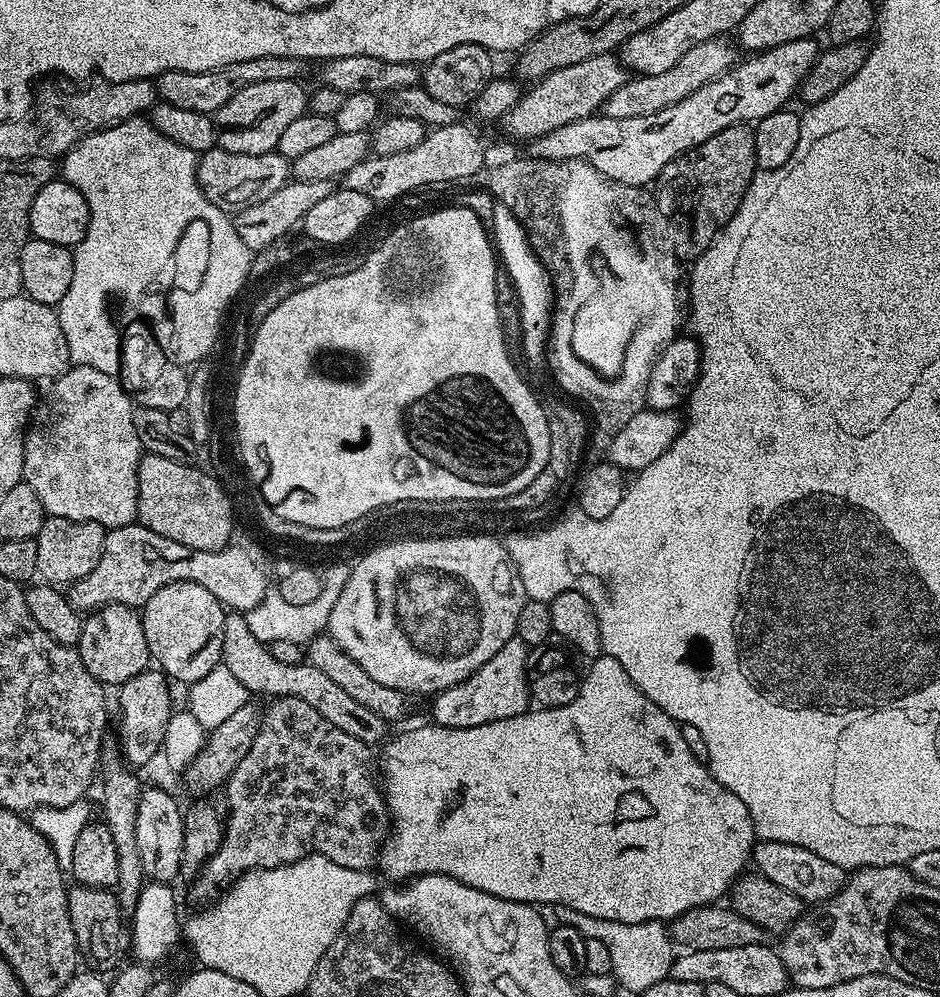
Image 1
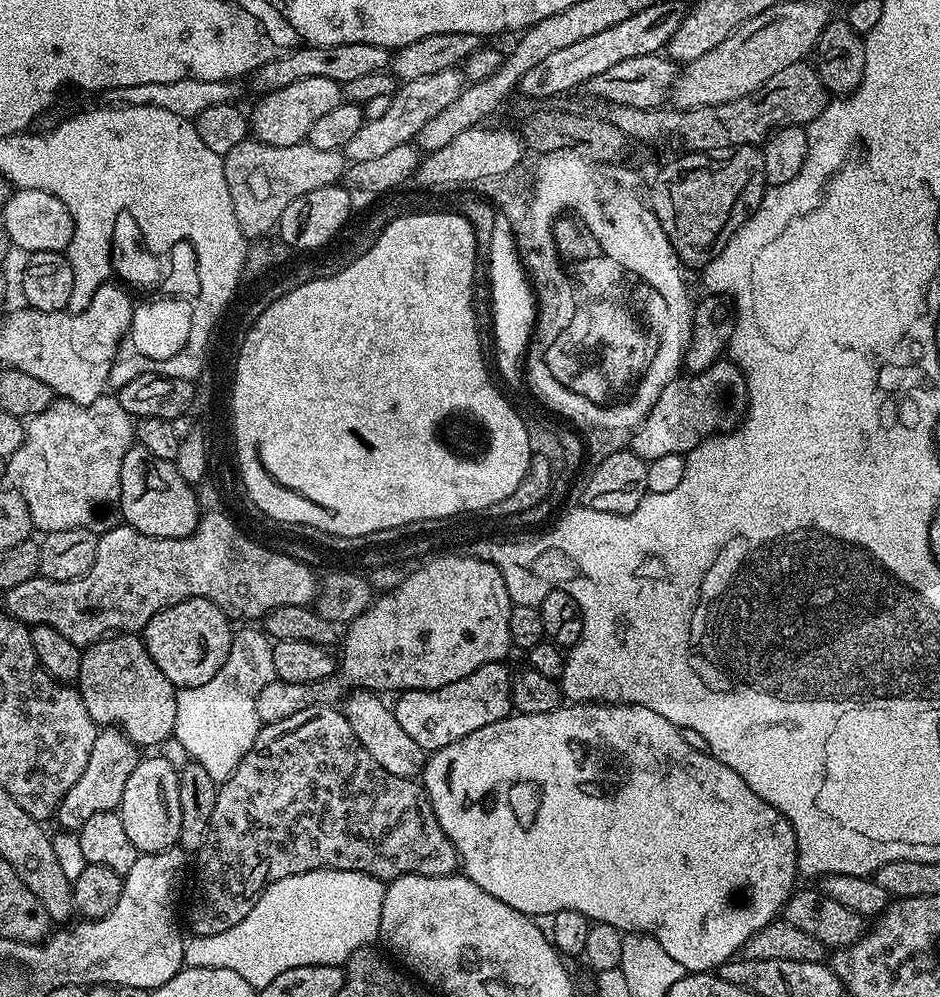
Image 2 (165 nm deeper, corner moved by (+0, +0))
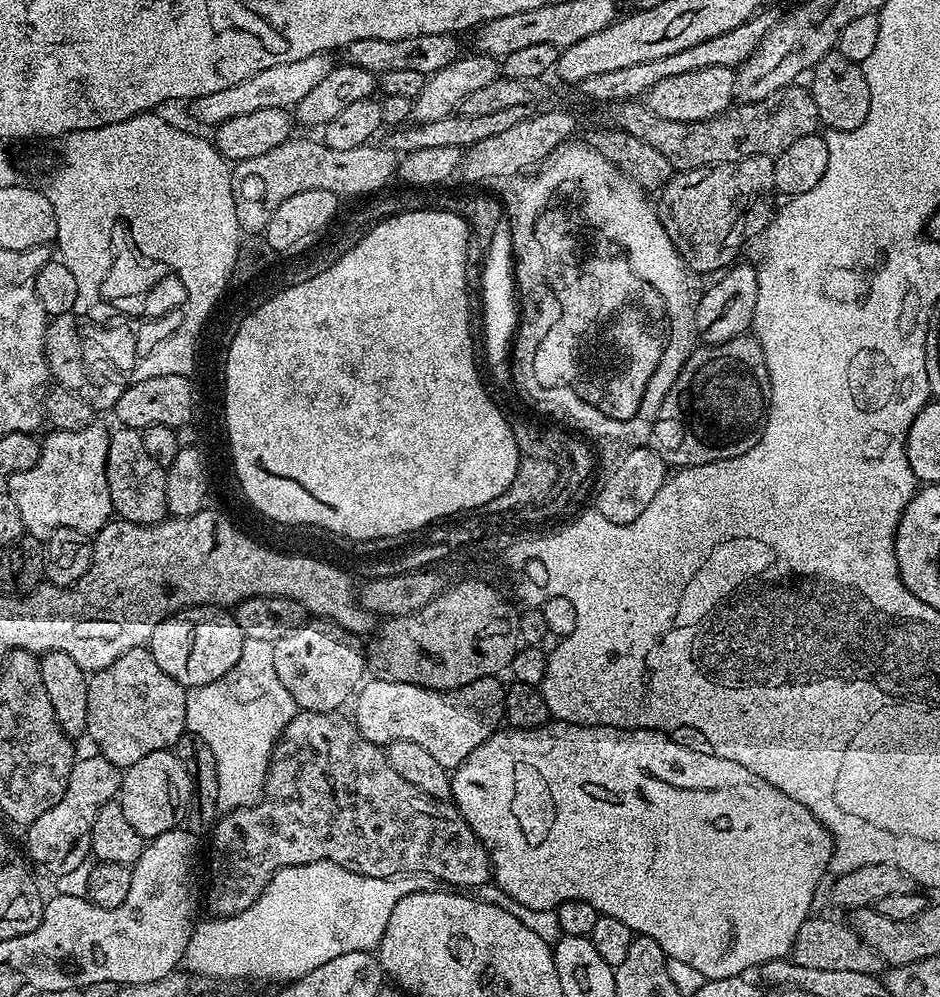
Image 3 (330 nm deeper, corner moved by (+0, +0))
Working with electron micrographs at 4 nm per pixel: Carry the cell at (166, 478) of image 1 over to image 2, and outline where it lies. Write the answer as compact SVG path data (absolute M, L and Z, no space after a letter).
M134 446L126 458L122 458L118 512L127 527L142 534L154 538L182 538L196 530L202 504L197 489L179 473L173 461L154 458L150 450Z

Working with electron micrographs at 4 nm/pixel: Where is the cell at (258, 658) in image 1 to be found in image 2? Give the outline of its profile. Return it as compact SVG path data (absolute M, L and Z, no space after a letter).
M352 690L347 693L348 708L346 715L350 722L350 730L354 730L354 738L366 746L366 751L370 753L370 758L382 766L382 770L387 770L389 774L398 774L398 778L416 780L423 773L426 753L406 730L402 730L395 711L390 707L383 695L372 690Z

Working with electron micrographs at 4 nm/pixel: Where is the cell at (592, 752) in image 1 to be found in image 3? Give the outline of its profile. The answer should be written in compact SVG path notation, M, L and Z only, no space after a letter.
M549 722L543 724L540 728L508 728L507 730L497 730L486 742L482 742L482 746L478 746L478 750L474 750L474 754L470 754L470 758L466 758L458 765L451 773L452 777L452 799L451 803L455 804L460 812L460 816L470 826L470 830L474 830L474 834L484 844L484 849L488 851L488 859L492 861L494 869L494 884L501 888L506 895L512 900L517 900L524 908L533 908L536 912L544 912L547 910L555 910L562 902L567 900L581 900L582 902L590 902L590 906L594 906L594 910L598 910L600 915L609 916L610 918L618 918L618 922L626 922L626 926L630 926L633 934L639 934L646 938L654 938L654 942L658 942L658 946L663 950L665 957L668 960L677 960L678 962L686 962L689 966L694 966L694 970L702 973L705 980L721 980L722 978L730 978L731 976L744 976L748 971L759 969L760 965L770 962L771 960L785 959L791 953L794 946L794 938L798 934L798 930L810 918L808 912L812 908L812 899L816 896L816 887L820 884L820 879L826 876L828 872L828 863L832 857L832 835L826 830L826 826L818 818L814 818L814 814L810 814L810 810L806 810L806 806L802 806L798 802L794 802L794 798L790 798L786 794L782 794L782 790L778 790L778 786L770 786L770 782L766 782L762 778L758 778L758 774L753 774L750 770L746 770L746 766L738 766L738 762L730 762L730 758L722 758L717 756L715 752L710 754L698 754L694 750L685 750L683 746L678 746L678 742L674 742L671 735L667 731L659 728L611 728L610 726L586 726L585 724L562 724L559 722Z

